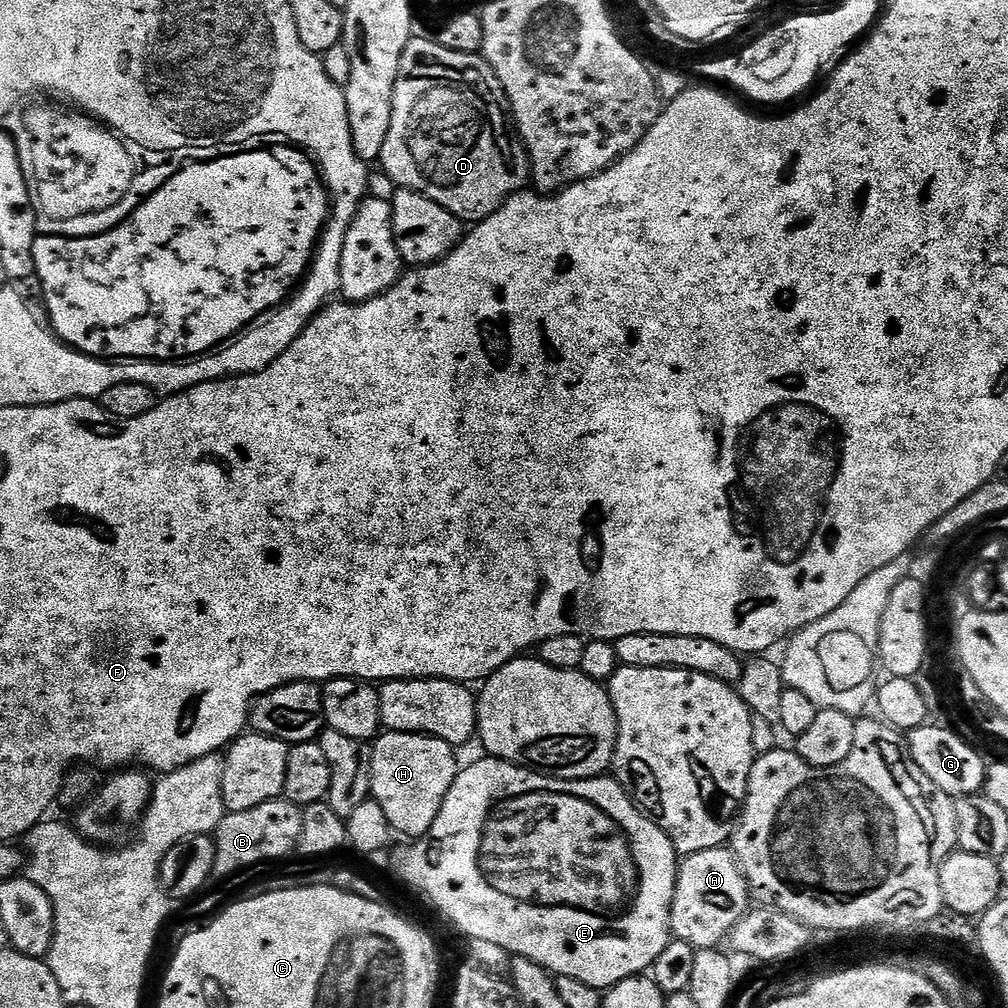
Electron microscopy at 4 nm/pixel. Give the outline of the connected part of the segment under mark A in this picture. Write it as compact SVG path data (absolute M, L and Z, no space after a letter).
M727 847L683 857L676 873L676 893L672 903L673 937L697 950L723 945L732 928L748 915L748 896L750 900L748 879Z

